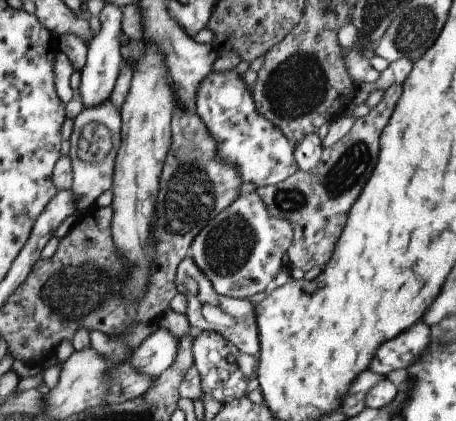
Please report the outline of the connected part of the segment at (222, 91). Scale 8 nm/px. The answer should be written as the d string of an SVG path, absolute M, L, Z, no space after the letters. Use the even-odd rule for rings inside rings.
M236 68L228 70L228 72L210 71L210 74L202 80L202 84L196 92L193 106L202 122L206 124L208 132L212 134L212 138L218 142L220 158L224 162L236 166L236 170L238 170L238 174L240 174L244 183L250 182L250 184L257 184L258 187L274 185L286 180L291 174L300 170L298 164L296 164L296 158L294 158L295 147L288 142L288 139L277 126L274 126L270 120L266 120L256 110L252 89L242 80L242 76Z

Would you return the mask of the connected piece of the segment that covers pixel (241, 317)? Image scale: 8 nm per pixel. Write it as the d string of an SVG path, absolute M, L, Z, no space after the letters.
M190 255L178 265L175 282L179 292L184 294L187 300L185 315L188 324L195 331L216 332L236 346L239 352L258 358L260 342L256 324L256 306L250 300L235 299L216 293L210 280L196 266Z

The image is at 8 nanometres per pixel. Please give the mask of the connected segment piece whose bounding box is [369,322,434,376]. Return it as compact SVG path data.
M418 322L400 336L396 336L390 342L384 342L376 356L372 358L369 370L387 376L392 370L398 368L408 369L417 360L420 360L422 352L428 348L434 330L425 322Z

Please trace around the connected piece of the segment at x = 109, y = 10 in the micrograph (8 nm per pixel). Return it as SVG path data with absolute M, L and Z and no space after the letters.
M107 4L99 15L98 34L87 43L87 59L81 72L79 98L83 108L94 108L110 98L115 82L120 74L124 60L124 48L119 36L122 36L122 9Z

